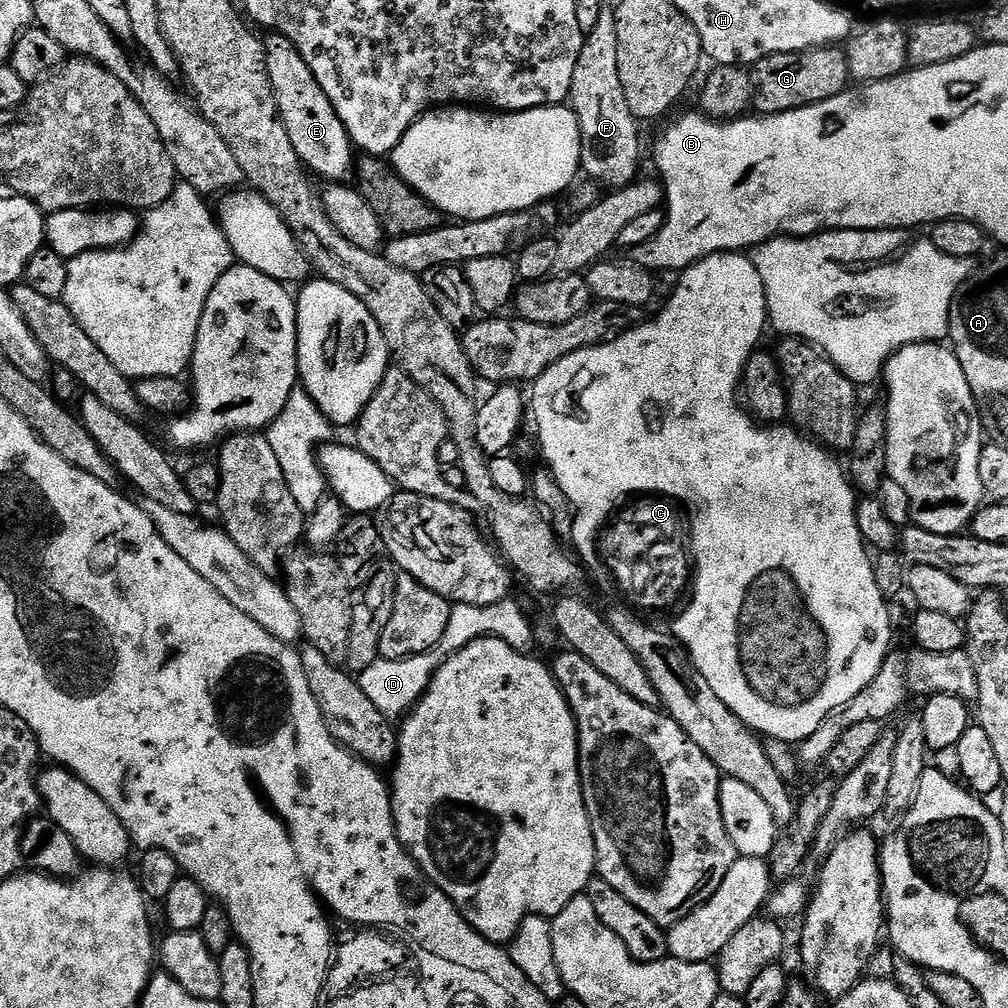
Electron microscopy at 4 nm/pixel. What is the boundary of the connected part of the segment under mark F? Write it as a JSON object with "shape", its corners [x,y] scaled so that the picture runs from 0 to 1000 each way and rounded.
{"shape":[[[606,7],[597,8],[592,25],[579,37],[579,45],[573,54],[573,65],[569,65],[565,106],[575,126],[575,165],[578,174],[603,188],[628,182],[635,167],[636,124],[625,109],[625,101],[621,101],[617,77],[613,77],[613,26]]]}

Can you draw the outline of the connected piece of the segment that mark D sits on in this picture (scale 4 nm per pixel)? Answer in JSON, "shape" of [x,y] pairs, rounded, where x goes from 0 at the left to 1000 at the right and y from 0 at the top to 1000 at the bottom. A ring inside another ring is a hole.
{"shape":[[[505,593],[490,601],[451,600],[446,609],[446,617],[442,621],[442,629],[438,629],[438,637],[434,643],[398,655],[375,654],[367,661],[363,661],[363,665],[355,668],[355,678],[363,688],[363,692],[367,692],[367,696],[371,696],[375,704],[379,704],[384,714],[393,716],[404,710],[409,699],[420,690],[422,683],[429,676],[430,669],[437,664],[437,660],[466,637],[479,631],[493,631],[494,634],[501,635],[510,645],[521,649],[527,648],[528,642],[533,642],[534,639],[530,619],[520,612],[519,605],[510,596],[511,594]]]}

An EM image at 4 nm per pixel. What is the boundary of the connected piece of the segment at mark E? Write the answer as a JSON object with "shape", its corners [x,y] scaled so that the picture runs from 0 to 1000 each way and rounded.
{"shape":[[[266,34],[261,37],[261,42],[278,119],[284,125],[284,133],[288,133],[296,157],[307,172],[314,171],[321,181],[344,180],[351,167],[351,144],[339,117],[335,117],[327,97],[323,97],[323,89],[315,85],[315,77],[312,77],[308,65],[304,65],[288,38]]]}

